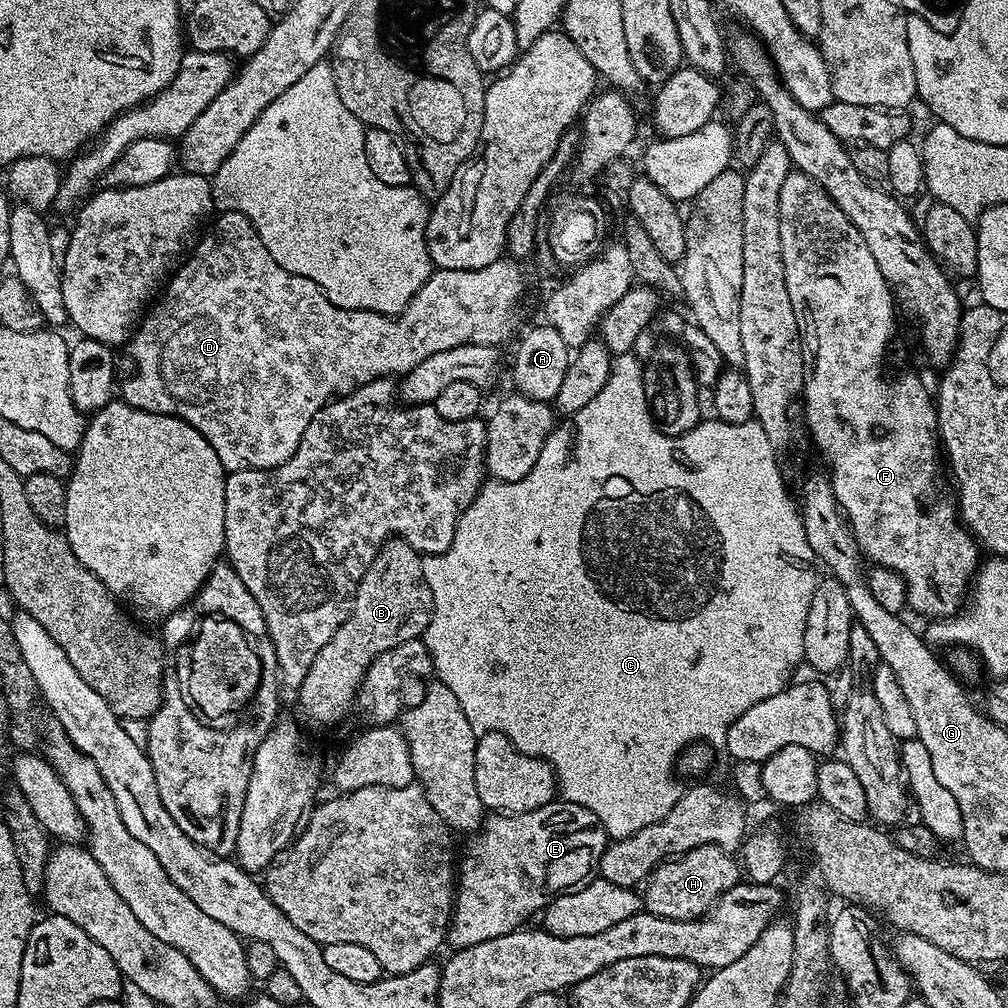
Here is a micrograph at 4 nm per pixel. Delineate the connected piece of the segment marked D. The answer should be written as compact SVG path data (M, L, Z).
M220 212L217 217L212 229L204 237L199 237L200 245L197 248L195 245L187 259L171 273L166 287L159 293L160 301L158 296L133 331L126 351L132 355L136 373L125 382L122 399L138 410L176 416L194 426L194 430L198 430L198 434L202 434L202 438L206 438L206 442L214 446L214 454L218 454L218 462L222 462L225 473L237 472L243 468L282 466L282 462L286 462L298 450L302 434L306 434L306 426L310 426L314 414L318 414L318 410L322 410L329 400L342 396L345 392L353 392L359 384L409 372L414 366L418 366L418 362L422 362L422 358L438 354L438 350L451 350L453 346L463 344L503 345L503 340L512 332L516 307L519 306L520 295L524 292L524 276L520 273L520 268L516 265L519 263L515 259L501 258L485 268L436 268L398 316L383 316L377 312L346 310L334 306L334 302L330 302L330 298L326 298L324 291L314 282L310 282L310 278L302 278L290 270L282 270L282 266L278 266L278 262L270 258L270 250L262 246L262 238L258 238L254 226L241 212Z

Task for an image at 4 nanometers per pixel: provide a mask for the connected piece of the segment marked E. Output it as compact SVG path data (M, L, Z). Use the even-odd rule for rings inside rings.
M557 798L551 804L538 806L529 812L485 815L480 831L471 837L458 860L458 883L452 909L452 923L446 937L453 949L478 946L490 938L502 938L517 931L523 920L545 909L556 896L570 893L589 882L597 871L610 837L600 825L600 819L586 806Z

